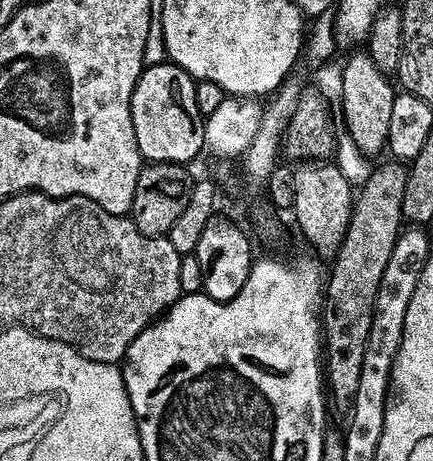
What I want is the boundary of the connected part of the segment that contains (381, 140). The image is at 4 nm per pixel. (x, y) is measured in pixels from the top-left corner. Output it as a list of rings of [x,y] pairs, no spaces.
[[[353,52],[348,56],[350,58],[343,62],[343,88],[339,95],[341,110],[345,113],[344,133],[353,141],[355,148],[359,148],[361,154],[370,160],[377,160],[381,153],[384,155],[389,149],[391,115],[399,90],[396,85],[392,86],[391,78],[375,66],[367,52]]]

